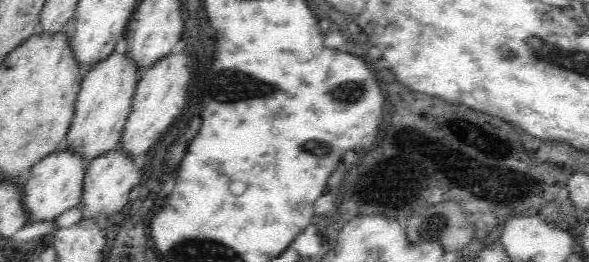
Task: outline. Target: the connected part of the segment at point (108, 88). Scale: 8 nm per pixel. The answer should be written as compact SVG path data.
M120 40L114 52L81 79L73 117L62 146L79 154L85 165L108 154L121 142L138 76L133 60L126 56L124 41Z

